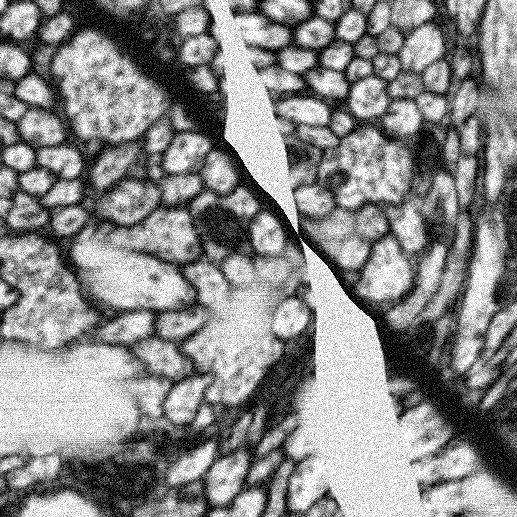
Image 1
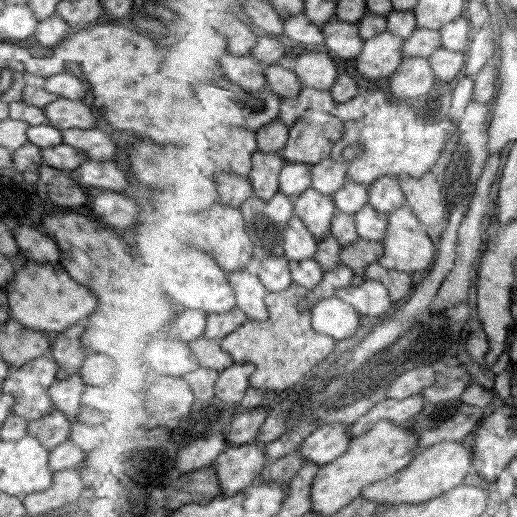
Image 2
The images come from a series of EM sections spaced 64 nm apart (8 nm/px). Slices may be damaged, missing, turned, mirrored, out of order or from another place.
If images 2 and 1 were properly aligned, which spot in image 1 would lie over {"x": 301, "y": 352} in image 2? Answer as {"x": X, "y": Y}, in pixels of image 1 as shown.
{"x": 258, "y": 361}

